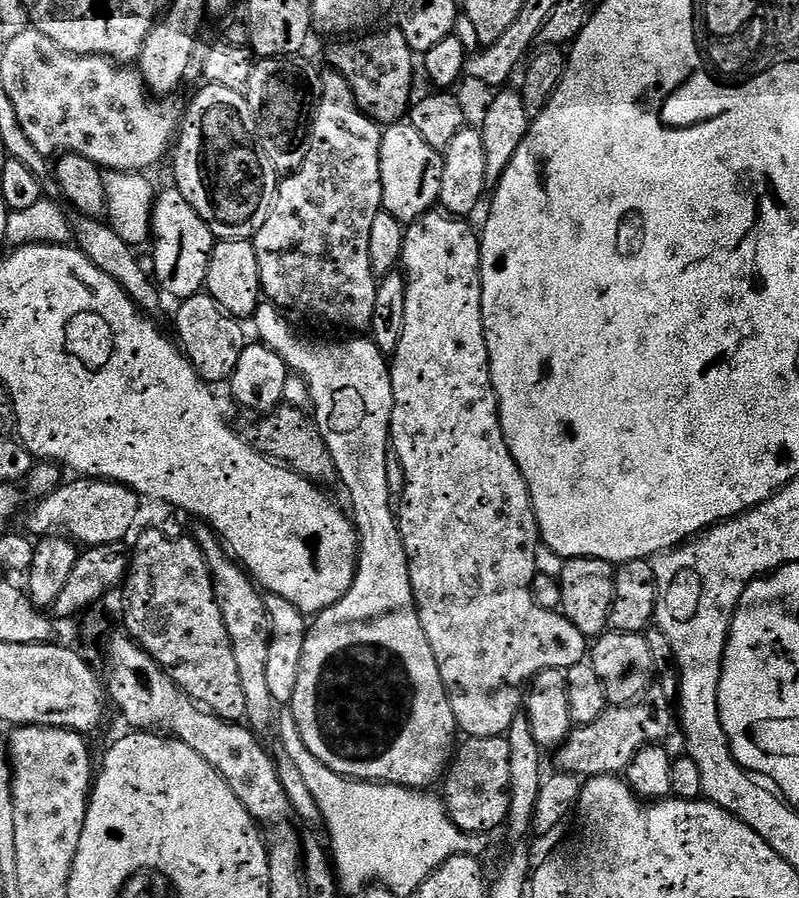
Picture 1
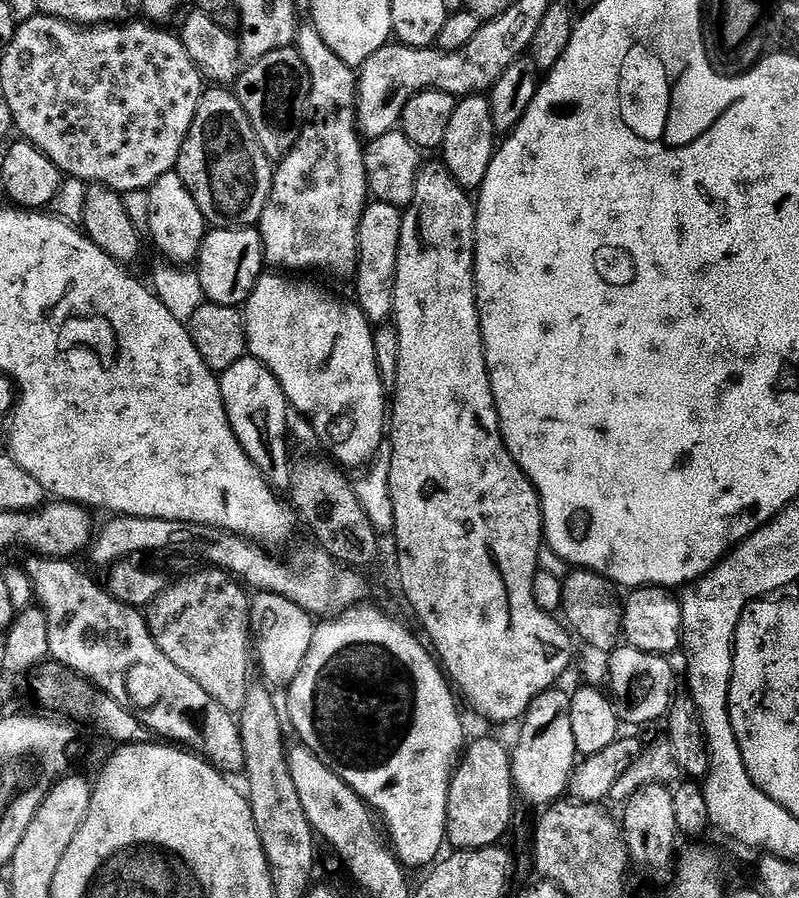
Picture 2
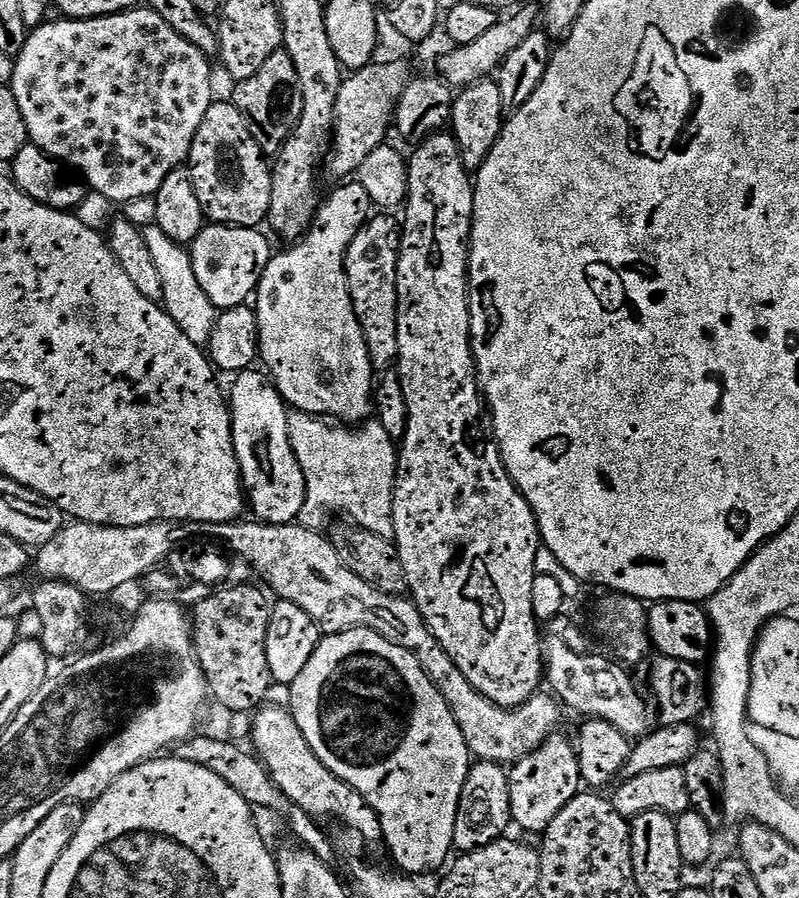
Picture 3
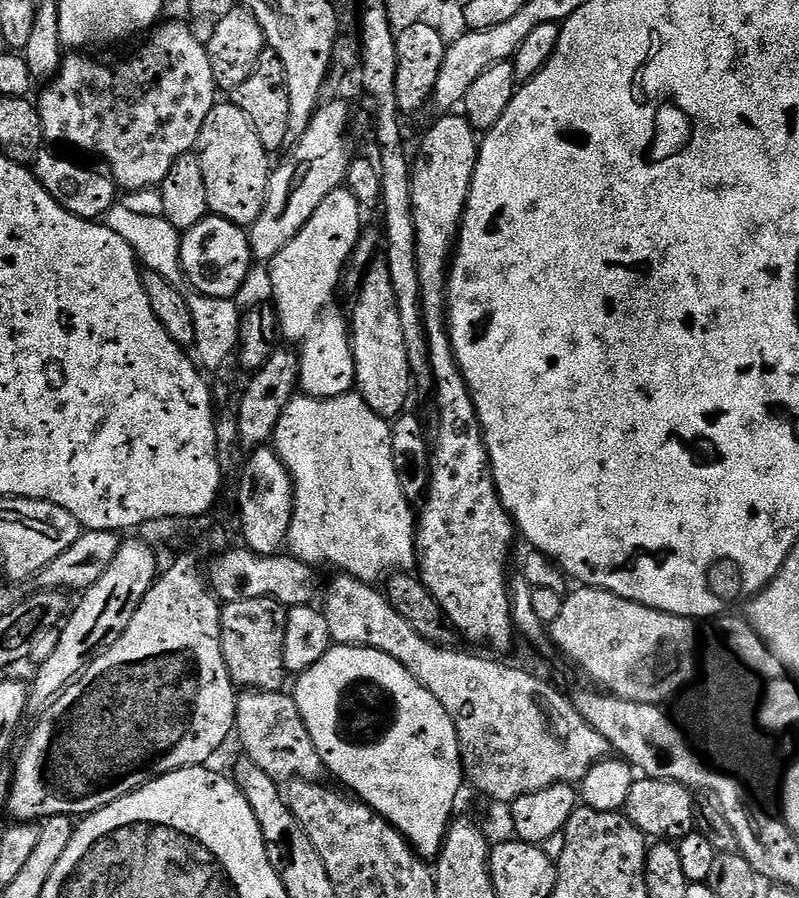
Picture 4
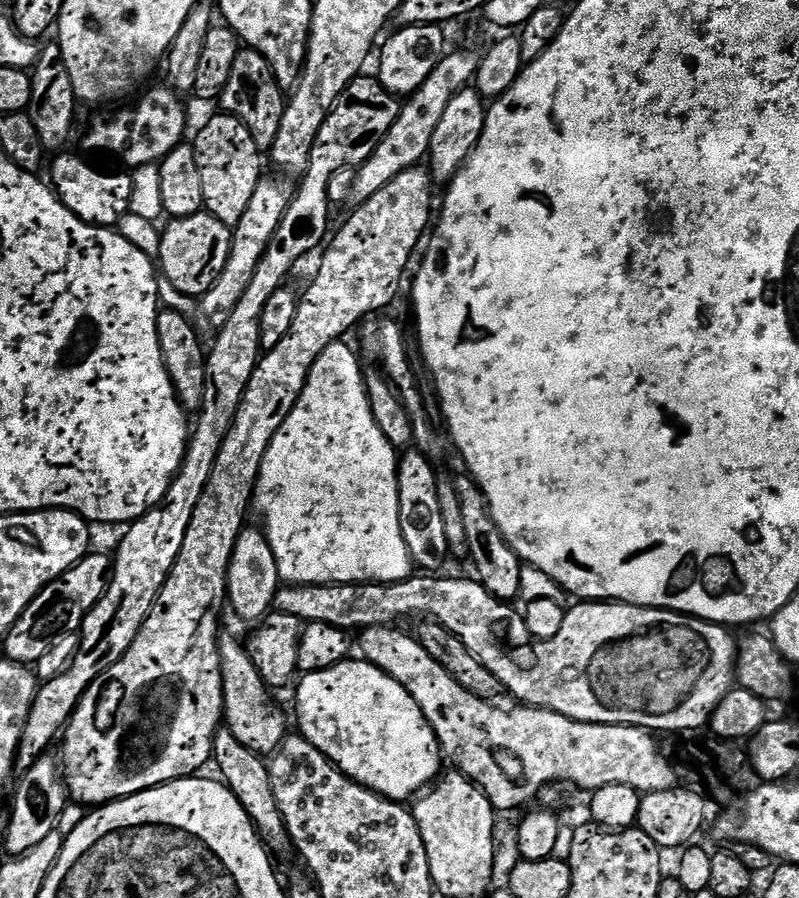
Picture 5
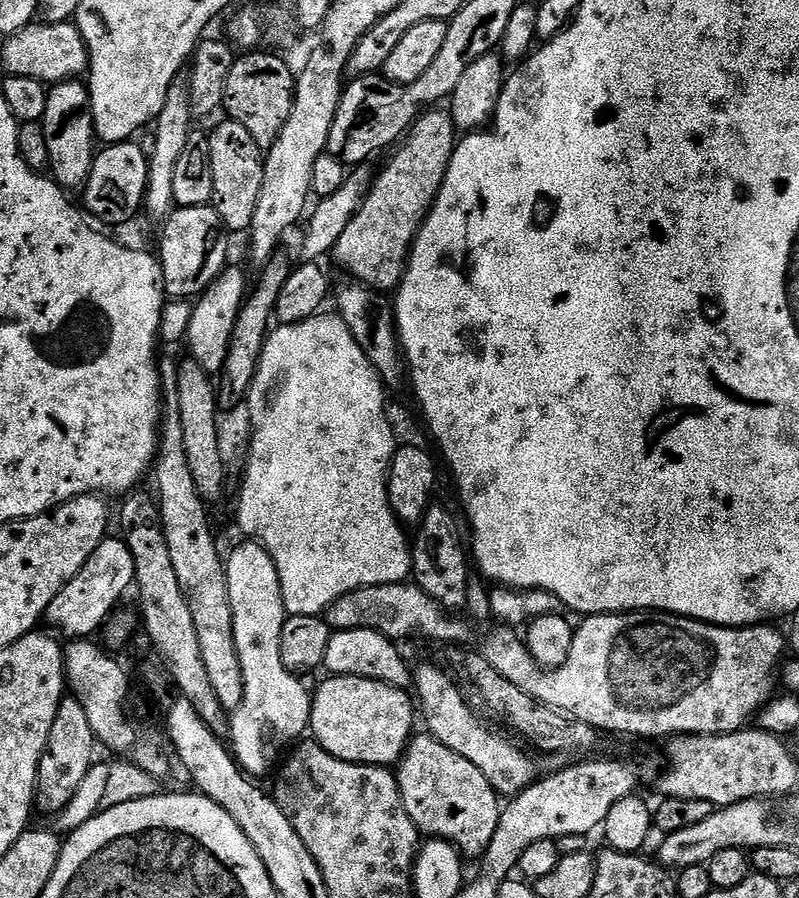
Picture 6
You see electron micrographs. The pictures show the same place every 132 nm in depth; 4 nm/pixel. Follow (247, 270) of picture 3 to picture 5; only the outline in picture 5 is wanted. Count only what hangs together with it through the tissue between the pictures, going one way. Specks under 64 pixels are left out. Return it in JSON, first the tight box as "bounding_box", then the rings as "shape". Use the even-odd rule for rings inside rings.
{"bounding_box":[159,210,232,297],"shape":[[[206,210],[195,212],[192,216],[172,218],[167,222],[168,229],[165,227],[160,233],[159,271],[163,279],[174,282],[182,294],[202,297],[206,290],[210,290],[210,286],[214,286],[218,274],[222,274],[230,258],[232,228]]]}

